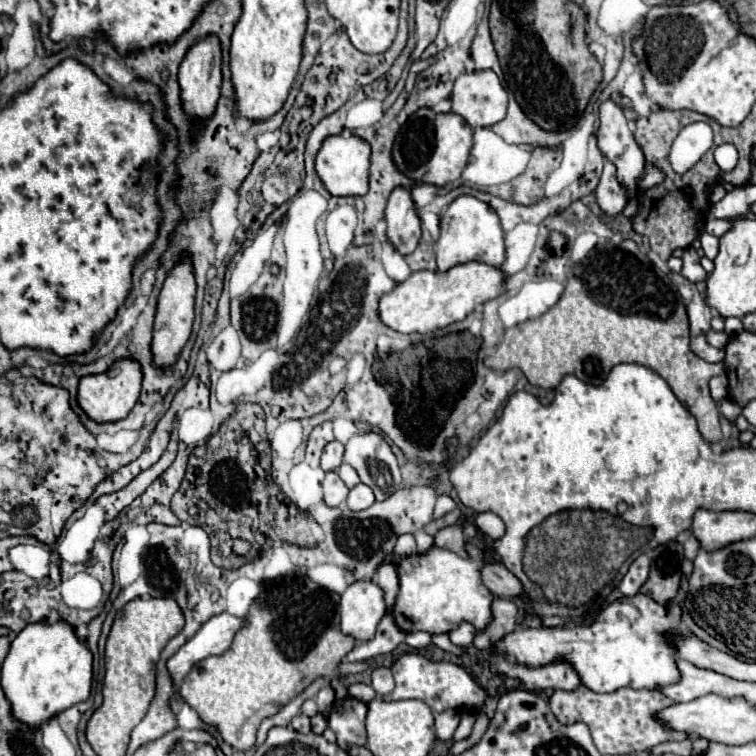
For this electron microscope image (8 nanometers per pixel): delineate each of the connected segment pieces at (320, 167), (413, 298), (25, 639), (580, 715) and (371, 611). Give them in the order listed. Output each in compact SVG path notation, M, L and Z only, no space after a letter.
M342 132L328 136L316 156L316 172L330 194L334 196L362 196L368 192L368 168L370 168L370 144L352 134Z
M472 260L472 262L456 264L446 272L420 270L420 272L414 272L402 284L398 284L392 292L382 296L380 316L386 326L398 332L428 334L428 332L434 332L436 328L442 328L466 318L476 306L484 304L486 300L498 298L504 292L506 292L504 272L484 262Z
M48 620L32 622L18 632L18 636L10 644L10 652L2 664L2 688L12 702L14 718L28 726L40 726L44 720L60 714L76 702L88 698L92 686L92 652L84 640L76 636L76 630L66 622L58 620L50 624Z
M584 684L578 686L574 692L554 692L550 696L550 710L562 724L574 724L584 722L590 728L592 740L600 754L634 754L640 750L650 750L652 746L666 742L666 740L684 740L684 732L670 732L668 728L662 728L652 716L654 712L674 704L670 698L666 698L660 690L632 690L632 688L620 688L616 692L608 694L596 694L590 692Z
M358 580L344 590L340 600L342 632L354 636L356 640L370 640L384 614L384 590L376 582Z

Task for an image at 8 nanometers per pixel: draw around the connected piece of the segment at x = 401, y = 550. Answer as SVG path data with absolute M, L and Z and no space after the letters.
M400 534L394 546L394 556L402 558L402 556L412 556L416 552L416 540L412 534Z

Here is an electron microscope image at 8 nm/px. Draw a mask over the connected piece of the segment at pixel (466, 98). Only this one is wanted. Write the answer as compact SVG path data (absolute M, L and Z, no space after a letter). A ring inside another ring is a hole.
M494 70L464 72L452 90L452 112L462 116L472 128L492 126L506 116L508 92Z

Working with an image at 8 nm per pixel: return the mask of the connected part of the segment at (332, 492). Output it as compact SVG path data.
M326 472L322 486L324 486L324 502L328 506L344 504L346 496L348 496L348 486L340 480L340 476L336 472Z

